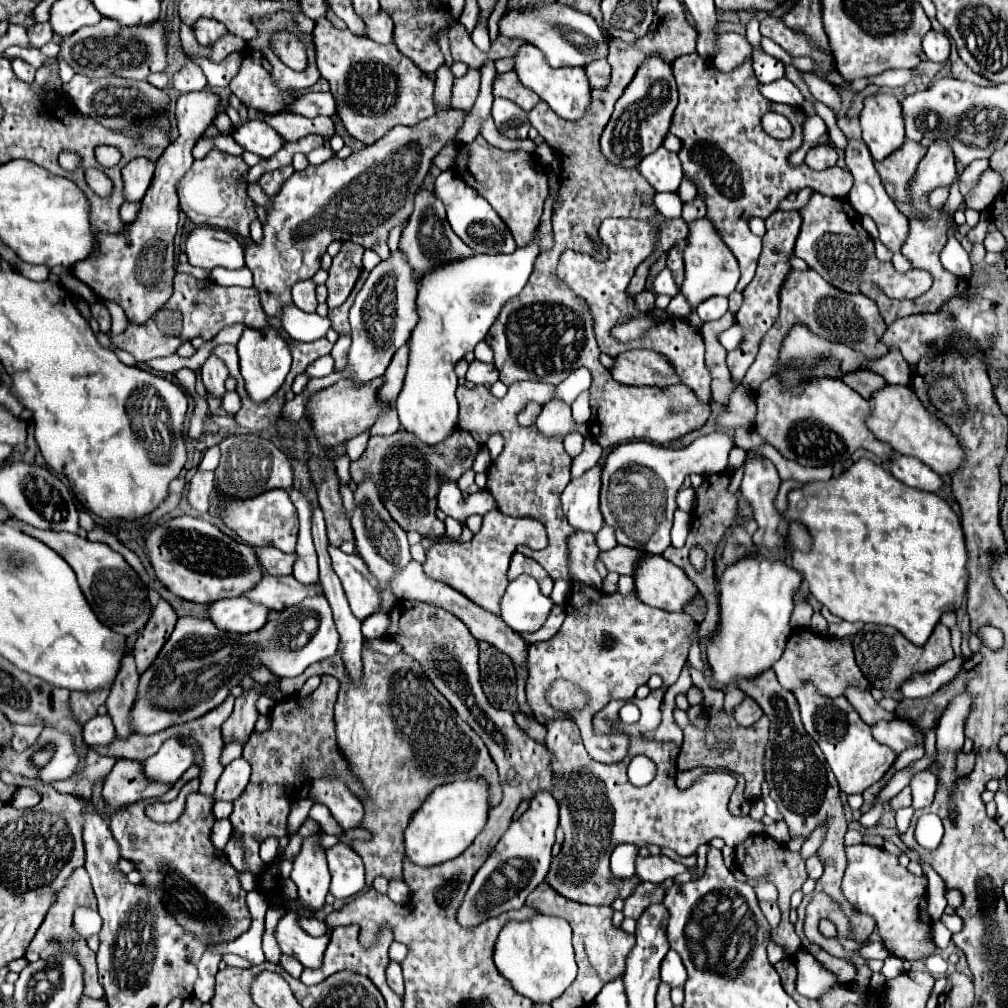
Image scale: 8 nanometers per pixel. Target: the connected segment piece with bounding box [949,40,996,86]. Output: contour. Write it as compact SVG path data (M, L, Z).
M953 40L951 41L949 61L951 63L951 70L952 74L954 74L954 78L966 80L966 82L972 82L972 84L978 84L978 86L996 86L996 84L990 82L988 78L982 78L980 74L972 72L972 70L960 60L960 56L958 56L957 48Z

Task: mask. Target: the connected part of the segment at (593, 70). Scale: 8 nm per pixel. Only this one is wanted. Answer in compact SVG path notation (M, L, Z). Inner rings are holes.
M606 58L594 60L588 66L584 66L590 88L606 88L610 84L610 64Z

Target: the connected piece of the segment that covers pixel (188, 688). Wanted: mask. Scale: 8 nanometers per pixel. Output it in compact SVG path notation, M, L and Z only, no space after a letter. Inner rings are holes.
M324 594L282 610L264 628L252 634L228 634L216 630L206 618L178 618L168 642L156 660L140 674L138 698L130 710L132 734L152 736L164 728L196 720L224 702L230 688L246 674L250 664L264 664L280 678L302 674L310 664L336 654L338 630Z

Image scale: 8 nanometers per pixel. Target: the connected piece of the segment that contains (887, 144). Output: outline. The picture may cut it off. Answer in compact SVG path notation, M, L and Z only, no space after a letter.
M876 94L864 98L860 112L862 140L872 152L872 158L884 160L904 144L904 122L900 102L892 94Z

